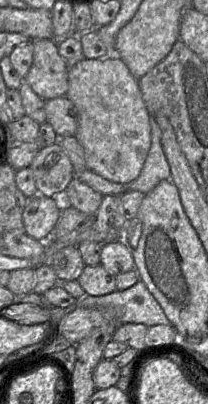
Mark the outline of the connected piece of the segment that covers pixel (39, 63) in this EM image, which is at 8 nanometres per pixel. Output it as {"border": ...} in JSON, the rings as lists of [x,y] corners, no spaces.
{"border":[[[42,38],[32,44],[33,62],[24,81],[44,100],[66,96],[69,64],[59,54],[58,42]]]}

